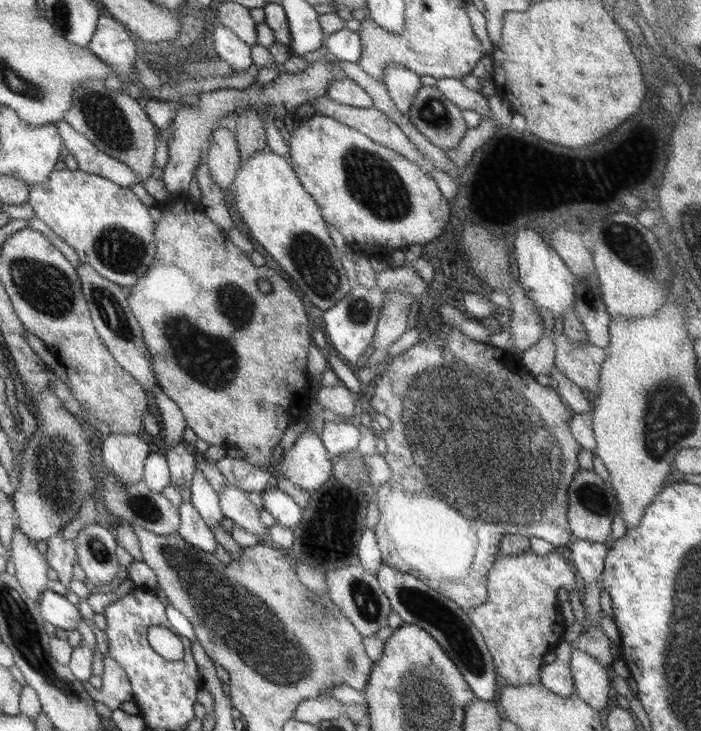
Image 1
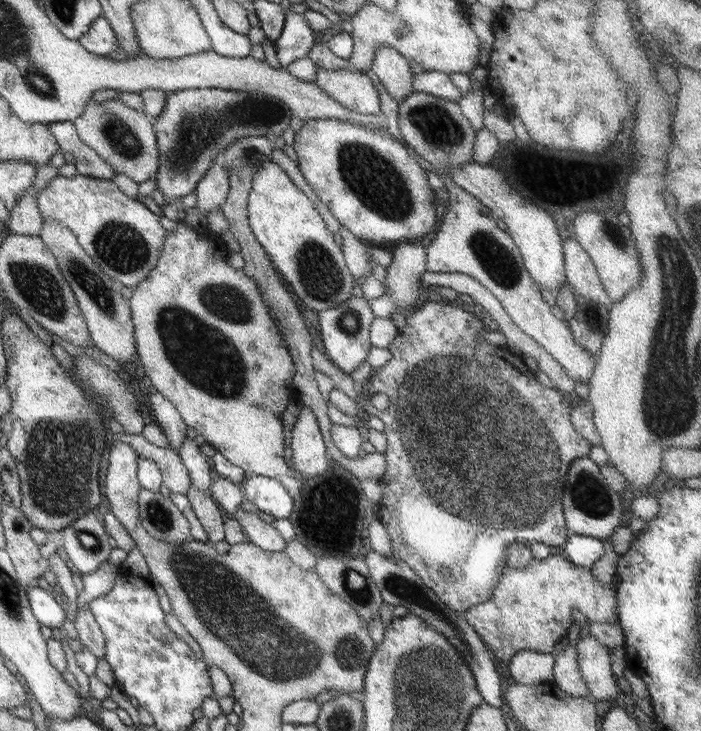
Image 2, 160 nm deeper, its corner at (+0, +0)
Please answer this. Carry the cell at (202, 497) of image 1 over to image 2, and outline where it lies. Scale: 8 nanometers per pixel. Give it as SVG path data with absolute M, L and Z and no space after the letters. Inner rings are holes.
M185 437L178 448L178 455L187 469L190 483L193 484L195 490L210 494L209 472L211 468L203 458L204 454L199 451L199 445L194 439Z

